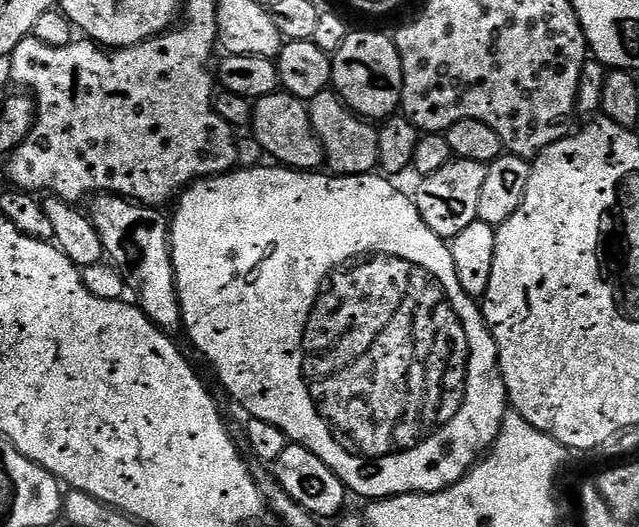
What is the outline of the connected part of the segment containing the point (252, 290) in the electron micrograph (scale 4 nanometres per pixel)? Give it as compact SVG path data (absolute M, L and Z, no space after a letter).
M259 164L259 165L257 165L257 166L252 166L252 167L250 167L250 168L248 168L248 169L243 169L243 168L237 168L237 169L235 169L235 170L233 170L233 171L231 171L231 172L229 172L229 173L226 173L226 174L220 174L220 175L218 175L218 176L217 176L217 178L201 178L201 179L200 179L200 181L199 181L199 182L194 182L194 183L192 183L192 185L191 185L191 186L189 186L189 187L188 187L188 189L187 189L187 190L185 190L185 191L184 191L184 193L183 193L183 194L181 194L181 195L180 195L180 197L179 197L179 199L178 199L178 201L177 201L177 202L176 202L176 203L175 203L175 206L174 206L174 209L176 209L176 215L174 215L174 216L173 216L173 215L171 215L171 218L170 218L170 233L171 233L171 236L172 236L172 263L173 263L173 264L174 264L174 268L175 268L175 269L176 269L176 291L177 291L177 292L178 292L178 296L179 296L179 297L180 297L180 316L181 316L181 319L182 319L182 326L183 326L183 329L184 329L184 330L185 330L185 331L186 331L186 330L187 330L187 329L188 329L188 338L189 338L189 340L190 340L190 341L192 341L192 342L193 342L193 344L194 344L194 345L196 345L196 346L197 346L197 348L198 348L198 349L200 349L200 350L201 350L201 352L202 352L202 353L204 353L204 358L205 358L205 360L206 360L206 361L208 361L208 362L209 362L209 364L210 364L210 365L212 365L212 366L213 366L213 368L214 368L214 369L216 369L216 378L217 378L217 380L218 380L218 381L220 381L220 382L221 382L221 384L222 384L222 385L224 385L224 390L225 390L225 392L226 392L226 393L228 393L228 394L229 394L229 396L230 396L230 397L232 397L232 398L233 398L233 400L234 400L234 401L236 401L236 402L237 402L237 404L238 404L238 405L240 405L240 406L244 406L244 410L245 410L245 412L246 412L246 413L245 413L245 415L247 415L247 417L248 417L248 418L257 418L257 419L258 419L258 420L266 420L266 424L274 424L274 425L275 425L275 426L277 426L277 427L278 427L278 428L282 428L282 432L286 432L286 436L287 436L287 437L288 437L288 441L289 441L289 443L292 443L292 444L295 444L295 445L298 445L298 446L305 446L305 447L306 447L306 449L307 449L307 450L309 450L309 451L310 451L310 452L314 452L314 456L318 456L318 457L319 457L319 458L320 458L320 459L321 459L321 460L322 460L322 464L326 464L326 468L330 468L330 472L334 472L334 476L338 476L338 477L339 477L339 478L340 478L340 479L341 479L341 480L343 480L343 481L344 481L344 484L345 484L345 487L347 487L347 489L348 489L348 490L349 490L349 491L351 491L351 493L352 493L352 490L353 490L353 492L354 492L354 493L356 493L356 494L361 494L361 496L362 496L362 497L364 497L364 500L375 500L375 499L377 499L377 498L397 498L397 496L399 496L399 494L437 494L437 493L438 493L438 492L442 492L442 491L443 491L443 490L446 490L446 489L448 489L448 488L450 488L450 487L451 487L451 486L453 486L453 485L455 485L455 483L456 483L456 482L458 482L458 481L460 481L460 480L462 480L462 479L463 479L463 478L465 478L465 477L466 477L466 475L468 475L468 472L469 472L469 470L471 470L471 469L472 469L472 467L473 467L473 466L475 466L475 465L476 465L476 463L477 463L477 462L479 462L479 461L480 461L480 459L481 459L481 457L482 457L482 455L483 455L483 454L484 454L484 453L485 453L485 452L488 452L488 451L491 451L491 448L492 448L492 446L493 446L493 444L494 444L494 443L495 443L495 442L496 442L496 438L497 438L497 436L499 436L499 435L500 435L500 429L501 429L501 428L502 428L502 424L503 424L503 423L504 423L504 416L505 416L505 414L507 414L507 413L509 413L509 410L510 410L510 403L509 403L509 401L508 401L508 389L507 389L507 388L506 388L506 384L505 384L505 383L504 383L504 378L503 378L503 376L501 376L501 374L500 374L500 354L499 354L499 353L498 353L498 352L497 352L497 350L496 350L496 342L495 342L495 341L494 341L494 339L492 339L492 331L491 331L491 330L489 330L489 328L488 328L488 324L487 324L487 322L485 322L485 320L484 320L484 316L483 316L483 313L482 313L482 310L481 310L481 307L480 307L480 306L479 306L479 305L478 305L478 302L477 302L477 299L474 299L474 298L472 298L472 297L471 297L471 296L470 296L470 295L469 295L469 294L467 294L467 293L466 293L466 292L462 292L462 284L458 284L458 272L454 272L454 260L453 260L453 259L452 259L452 252L451 252L451 249L450 249L450 246L449 246L449 243L448 243L448 242L447 242L447 241L445 241L445 239L442 239L442 238L439 238L439 236L438 236L438 235L437 235L437 234L435 234L435 232L434 232L434 231L433 231L433 230L432 230L432 229L430 229L430 228L429 228L429 226L428 226L428 225L427 225L427 224L426 224L426 220L422 220L422 216L421 216L421 215L420 215L420 213L419 213L419 212L418 212L418 208L417 208L417 207L416 207L416 204L415 204L415 201L413 201L413 199L412 199L412 198L411 198L411 197L409 197L409 195L408 195L408 198L407 198L407 196L406 196L406 195L404 195L404 194L400 194L400 190L399 190L399 188L398 188L398 187L396 187L396 186L391 186L391 184L390 184L390 183L388 183L388 182L387 182L387 181L388 181L388 182L391 182L391 181L389 181L389 179L388 179L388 178L387 178L387 177L384 177L384 176L381 176L381 175L380 175L380 174L379 174L379 173L376 173L376 172L373 172L373 173L371 173L371 174L359 174L359 175L358 175L358 176L333 176L333 175L332 175L332 174L331 174L331 173L328 173L328 172L309 172L309 171L307 171L307 170L290 170L290 169L287 169L287 168L285 168L285 167L283 167L283 166L281 166L281 165L279 165L279 164Z

